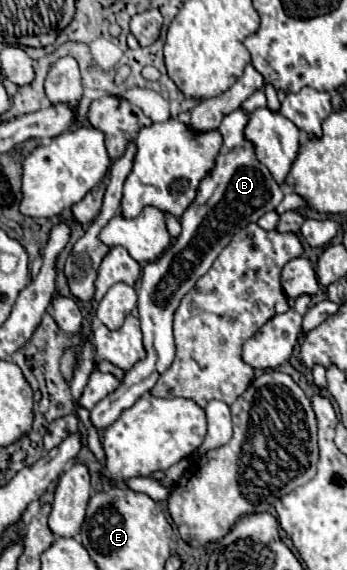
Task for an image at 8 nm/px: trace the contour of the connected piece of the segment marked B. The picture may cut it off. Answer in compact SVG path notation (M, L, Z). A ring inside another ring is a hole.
M241 109L229 113L221 121L219 133L223 135L223 147L219 151L215 167L201 181L195 201L179 219L183 229L181 235L175 239L175 243L171 243L171 247L165 249L161 257L143 267L141 285L137 291L137 309L147 357L141 359L131 371L127 371L121 385L91 409L91 423L97 429L107 429L107 425L113 425L125 409L131 409L131 405L135 405L135 401L145 395L145 391L149 393L153 389L161 373L167 371L175 357L171 323L183 295L195 287L197 279L207 273L207 269L211 269L213 261L235 233L245 229L249 223L257 223L263 213L273 211L283 199L281 185L271 177L269 169L257 161L253 145L245 139L245 123L247 115Z

